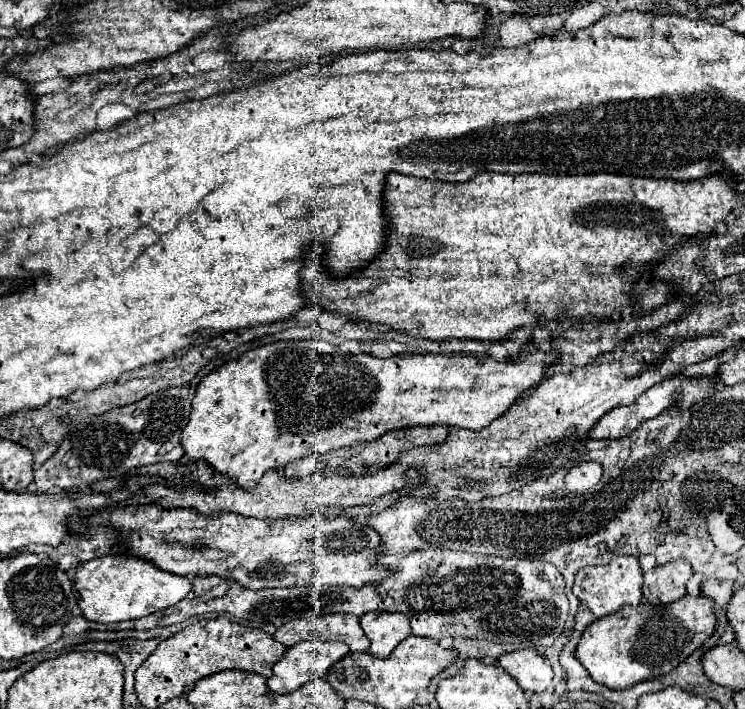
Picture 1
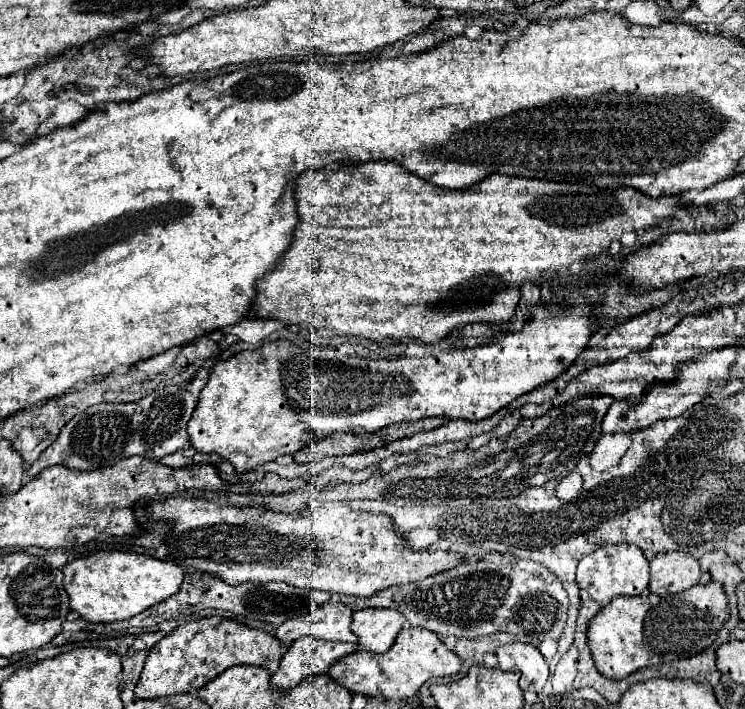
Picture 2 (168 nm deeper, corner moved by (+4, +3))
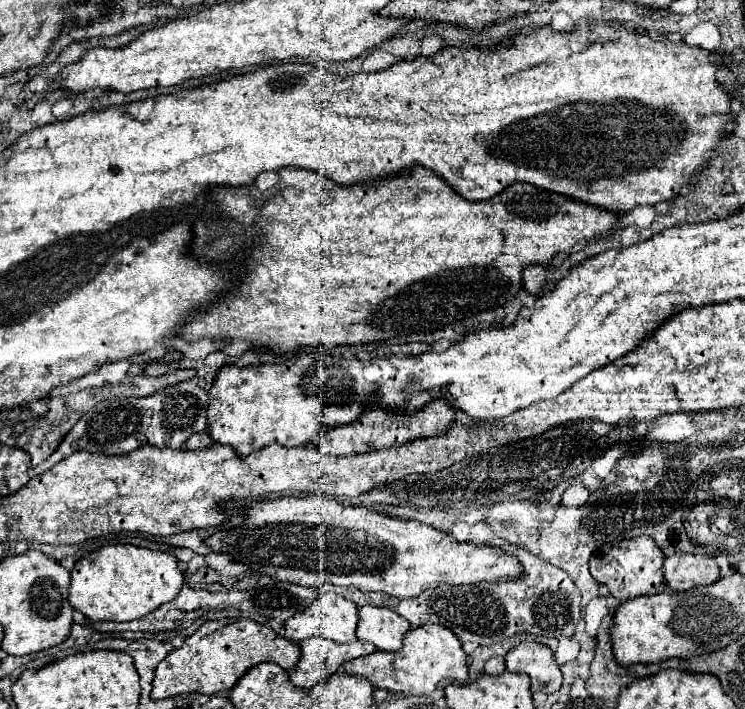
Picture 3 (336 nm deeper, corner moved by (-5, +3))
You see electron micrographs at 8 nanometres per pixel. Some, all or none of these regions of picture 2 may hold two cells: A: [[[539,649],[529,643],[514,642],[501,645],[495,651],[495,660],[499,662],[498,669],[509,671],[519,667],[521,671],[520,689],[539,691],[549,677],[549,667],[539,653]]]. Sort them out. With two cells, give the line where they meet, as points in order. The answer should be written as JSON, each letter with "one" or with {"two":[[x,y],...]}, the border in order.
{"A":"one"}

